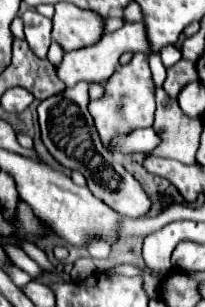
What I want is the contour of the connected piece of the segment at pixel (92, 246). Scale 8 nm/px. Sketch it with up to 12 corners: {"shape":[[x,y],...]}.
{"shape":[[91,239],[85,248],[96,259],[107,258],[111,245],[103,239]]}

